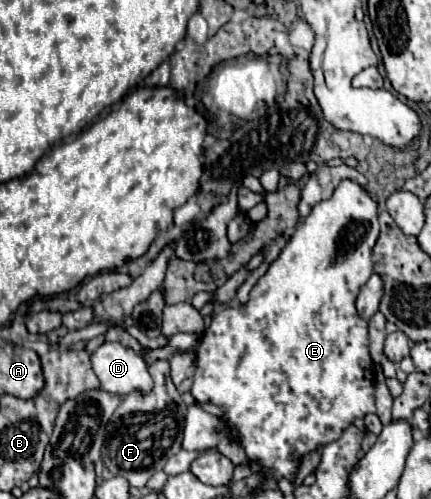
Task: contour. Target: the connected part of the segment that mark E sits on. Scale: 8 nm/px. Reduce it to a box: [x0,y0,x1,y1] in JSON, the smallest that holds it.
[190,180,378,482]

